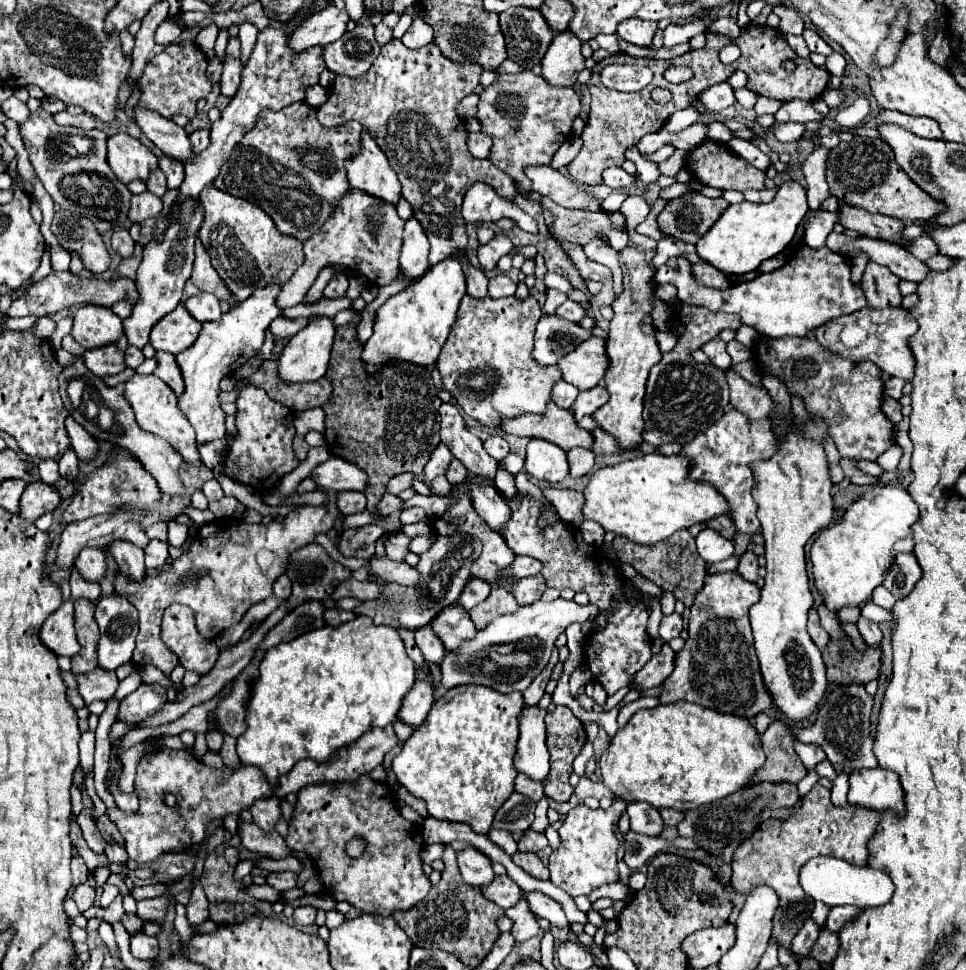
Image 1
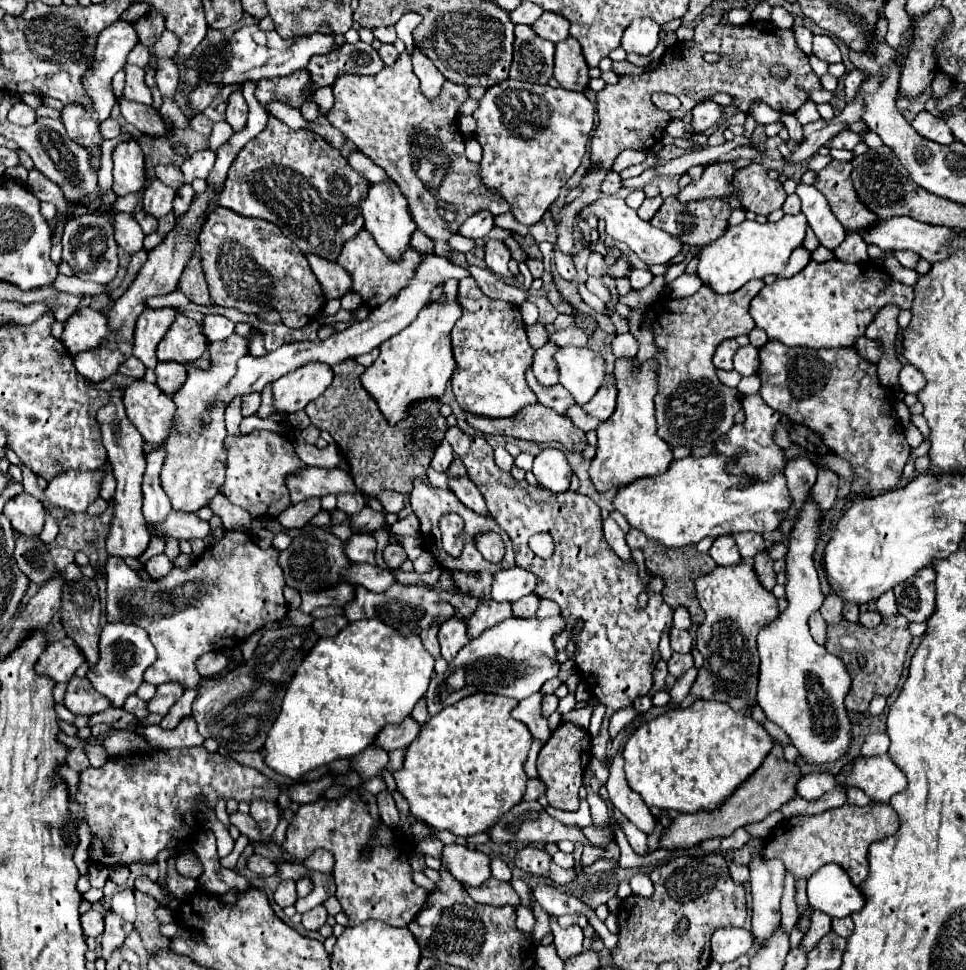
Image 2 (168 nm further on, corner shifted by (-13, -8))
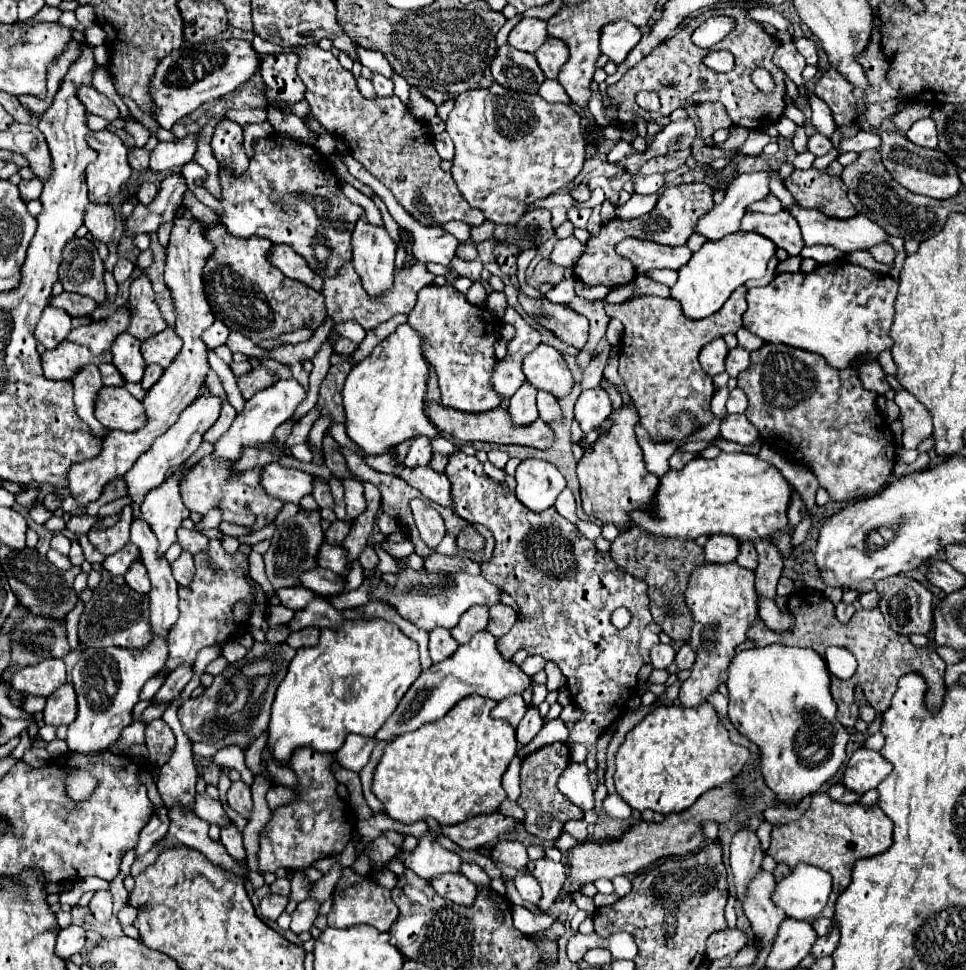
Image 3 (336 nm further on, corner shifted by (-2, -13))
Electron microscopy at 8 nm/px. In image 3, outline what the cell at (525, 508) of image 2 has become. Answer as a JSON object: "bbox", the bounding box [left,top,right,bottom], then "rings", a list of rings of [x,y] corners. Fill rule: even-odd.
{"bbox":[446,451,660,771],"rings":[[[458,451],[448,461],[446,477],[452,483],[454,513],[472,525],[480,523],[488,527],[494,535],[496,545],[492,551],[492,559],[482,561],[480,565],[482,577],[490,583],[496,583],[496,587],[514,597],[520,607],[520,617],[514,627],[498,639],[500,655],[512,659],[518,649],[526,649],[528,655],[540,655],[560,667],[562,675],[566,677],[566,687],[574,705],[580,707],[584,713],[584,717],[576,721],[570,729],[570,741],[578,741],[588,749],[586,765],[590,771],[594,771],[596,741],[626,711],[626,701],[636,693],[638,669],[648,663],[650,647],[658,643],[660,627],[654,623],[648,609],[646,583],[620,569],[608,553],[600,553],[594,547],[594,541],[586,539],[574,523],[560,517],[554,507],[540,513],[528,511],[528,507],[524,507],[516,499],[514,491],[484,473],[482,463],[476,457],[468,457]],[[618,607],[626,607],[632,613],[632,621],[626,629],[616,629],[610,621],[612,611]]]}

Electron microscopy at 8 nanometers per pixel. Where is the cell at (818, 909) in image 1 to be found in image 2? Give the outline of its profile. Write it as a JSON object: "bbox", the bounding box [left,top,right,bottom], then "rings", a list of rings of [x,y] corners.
{"bbox":[801,910,831,950],"rings":[[[815,910],[813,916],[811,916],[809,932],[803,936],[801,946],[803,946],[805,950],[813,950],[813,946],[815,946],[827,932],[831,932],[831,918],[829,918],[827,914],[823,914],[821,910]]]}

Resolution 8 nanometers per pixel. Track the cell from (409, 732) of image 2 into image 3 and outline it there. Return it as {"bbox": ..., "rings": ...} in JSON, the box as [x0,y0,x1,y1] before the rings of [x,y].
{"bbox":[334,735,376,773],"rings":[[[348,735],[348,739],[344,741],[344,747],[336,751],[334,759],[340,763],[340,767],[358,773],[368,763],[374,745],[376,745],[374,737],[364,739],[364,735]]]}

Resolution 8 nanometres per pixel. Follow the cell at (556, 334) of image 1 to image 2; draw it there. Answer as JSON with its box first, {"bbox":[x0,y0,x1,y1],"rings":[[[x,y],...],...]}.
{"bbox":[531,340,559,386],"rings":[[[549,340],[549,342],[547,342],[543,348],[539,348],[539,350],[535,352],[535,356],[533,356],[533,368],[531,368],[531,370],[533,370],[535,378],[537,378],[541,384],[545,384],[545,386],[553,386],[553,384],[559,382],[559,370],[555,370],[555,360],[553,360],[557,348],[559,348],[559,346]]]}

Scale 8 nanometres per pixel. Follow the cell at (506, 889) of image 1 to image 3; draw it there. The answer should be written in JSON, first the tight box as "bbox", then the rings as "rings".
{"bbox":[430,873,476,905],"rings":[[[462,873],[456,875],[438,875],[436,879],[430,879],[430,885],[434,887],[434,891],[448,899],[454,901],[458,905],[470,905],[476,899],[476,885],[472,881],[468,881]]]}

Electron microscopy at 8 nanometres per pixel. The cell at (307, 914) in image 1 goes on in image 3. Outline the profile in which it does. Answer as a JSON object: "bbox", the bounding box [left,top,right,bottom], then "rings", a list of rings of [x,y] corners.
{"bbox":[290,899,320,933],"rings":[[[306,899],[306,901],[298,903],[296,911],[292,913],[290,929],[292,929],[294,933],[310,931],[314,919],[318,917],[318,911],[320,911],[320,901],[316,901],[316,899]]]}

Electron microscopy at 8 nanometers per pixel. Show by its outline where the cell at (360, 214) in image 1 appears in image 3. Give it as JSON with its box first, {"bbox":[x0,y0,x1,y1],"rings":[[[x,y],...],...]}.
{"bbox":[322,263,434,331],"rings":[[[346,263],[340,273],[334,277],[334,279],[324,279],[324,285],[322,285],[322,295],[326,299],[326,309],[328,309],[328,315],[332,319],[334,325],[338,323],[344,323],[344,321],[356,321],[358,325],[362,325],[366,331],[374,329],[376,325],[392,319],[396,313],[410,313],[414,303],[416,303],[416,295],[422,287],[430,285],[434,281],[434,275],[426,269],[424,263],[414,263],[410,267],[402,267],[400,271],[394,273],[394,285],[390,291],[386,291],[382,297],[378,299],[370,299],[366,295],[366,291],[362,289],[360,285],[360,277],[356,275],[352,263]]]}

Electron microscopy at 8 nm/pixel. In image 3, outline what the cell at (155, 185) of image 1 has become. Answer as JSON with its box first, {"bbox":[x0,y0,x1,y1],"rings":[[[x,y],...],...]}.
{"bbox":[128,137,158,173],"rings":[[[150,137],[150,141],[146,143],[144,149],[132,147],[132,149],[128,151],[128,163],[130,163],[130,167],[136,169],[136,171],[140,171],[140,173],[146,173],[148,161],[150,161],[150,151],[156,147],[156,143],[158,143],[158,139],[156,139],[156,137]]]}

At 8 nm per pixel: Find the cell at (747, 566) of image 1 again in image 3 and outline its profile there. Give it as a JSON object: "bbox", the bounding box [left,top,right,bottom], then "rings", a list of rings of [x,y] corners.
{"bbox":[754,539,782,599],"rings":[[[756,539],[754,547],[756,547],[758,559],[760,559],[758,569],[754,571],[756,573],[756,593],[762,595],[762,597],[770,597],[772,599],[772,597],[776,597],[776,583],[778,583],[778,579],[782,575],[782,553],[776,547],[776,543],[772,543],[770,539]]]}

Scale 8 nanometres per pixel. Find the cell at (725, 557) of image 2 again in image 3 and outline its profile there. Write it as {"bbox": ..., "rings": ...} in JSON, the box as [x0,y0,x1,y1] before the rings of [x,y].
{"bbox":[704,535,740,563],"rings":[[[712,535],[704,547],[708,563],[730,563],[736,559],[740,541],[730,535]]]}

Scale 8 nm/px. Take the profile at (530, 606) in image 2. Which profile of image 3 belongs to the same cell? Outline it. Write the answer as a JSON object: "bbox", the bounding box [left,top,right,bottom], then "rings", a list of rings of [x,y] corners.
{"bbox":[486,603,518,639],"rings":[[[494,603],[494,605],[490,605],[490,621],[488,621],[486,631],[496,635],[496,639],[498,639],[512,629],[516,619],[518,619],[518,613],[512,607],[502,605],[502,603]]]}

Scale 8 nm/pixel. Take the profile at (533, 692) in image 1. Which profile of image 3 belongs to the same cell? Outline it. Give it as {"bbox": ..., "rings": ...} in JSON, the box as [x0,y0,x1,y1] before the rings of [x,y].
{"bbox":[516,707,542,745],"rings":[[[530,707],[524,715],[524,719],[520,721],[520,725],[516,727],[516,739],[520,745],[528,745],[536,735],[538,731],[542,729],[542,717],[538,715],[538,709],[536,707]]]}

